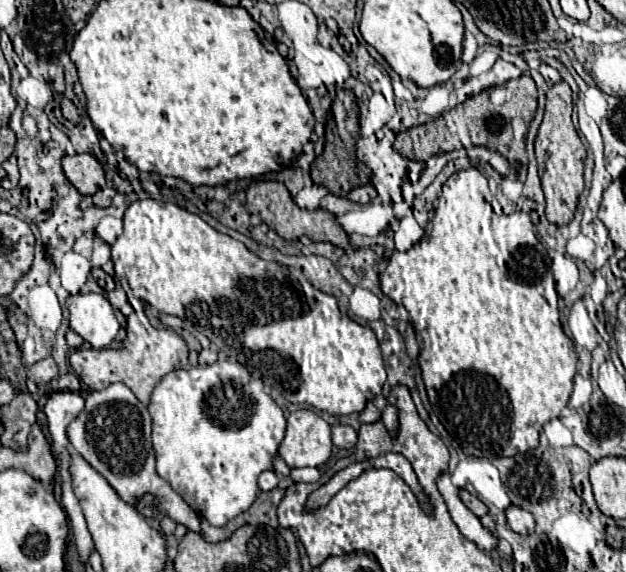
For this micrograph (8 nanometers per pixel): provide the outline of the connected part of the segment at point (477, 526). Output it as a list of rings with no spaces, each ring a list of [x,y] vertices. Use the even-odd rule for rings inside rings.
[[[444,473],[438,479],[438,489],[448,505],[448,511],[454,519],[454,523],[458,525],[458,529],[462,531],[462,535],[470,541],[474,541],[482,551],[490,553],[494,549],[498,549],[498,539],[480,523],[480,519],[460,501],[458,497],[458,489],[450,483],[450,475]]]

